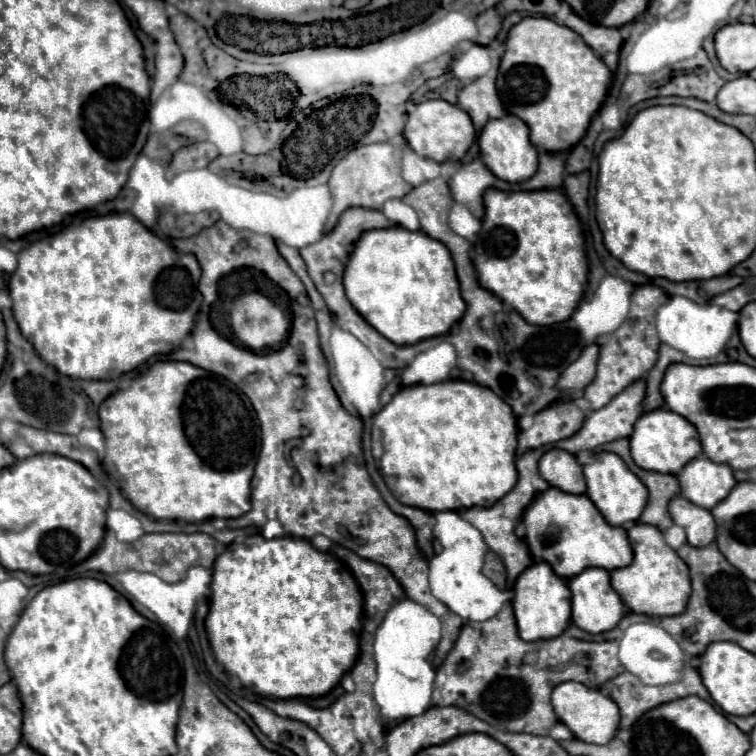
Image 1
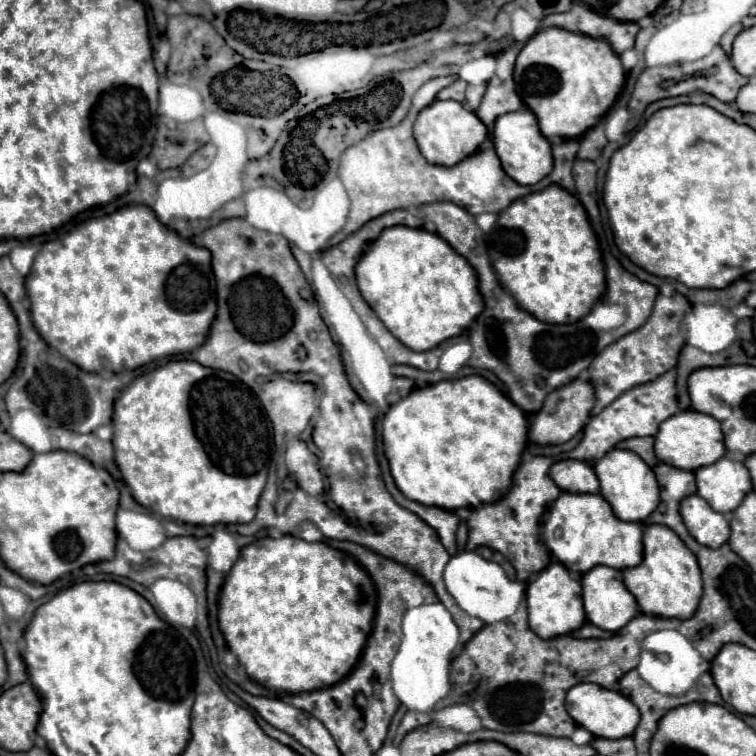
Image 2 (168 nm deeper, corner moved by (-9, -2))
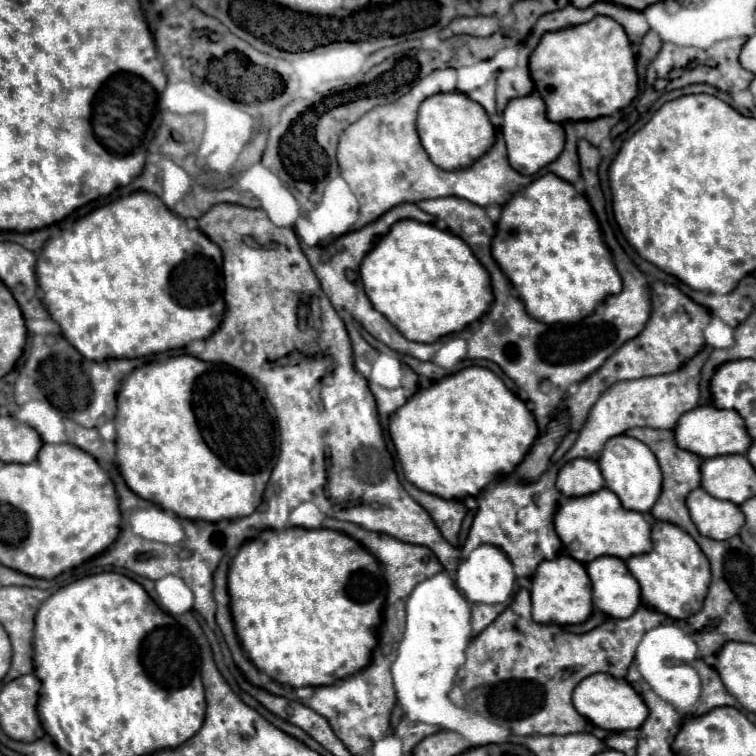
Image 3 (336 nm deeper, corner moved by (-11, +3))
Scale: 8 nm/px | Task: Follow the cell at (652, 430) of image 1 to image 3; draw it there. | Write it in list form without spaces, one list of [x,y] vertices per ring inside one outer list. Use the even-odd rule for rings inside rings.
[[[698,406],[680,416],[674,428],[674,442],[680,450],[688,450],[700,458],[712,458],[720,454],[746,454],[752,438],[748,436],[742,418],[734,410],[718,410],[716,406]]]

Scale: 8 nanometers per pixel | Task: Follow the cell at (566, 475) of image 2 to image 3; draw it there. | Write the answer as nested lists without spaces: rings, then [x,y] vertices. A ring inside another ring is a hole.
[[[574,458],[560,468],[556,488],[564,496],[584,496],[604,488],[604,476],[594,460]]]

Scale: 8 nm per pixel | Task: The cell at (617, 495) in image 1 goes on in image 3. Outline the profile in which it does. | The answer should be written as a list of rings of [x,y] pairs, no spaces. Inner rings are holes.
[[[624,434],[610,438],[602,450],[598,464],[600,464],[602,476],[606,480],[606,486],[620,498],[620,502],[626,510],[636,510],[636,512],[652,510],[652,506],[656,504],[656,498],[660,498],[662,474],[660,474],[656,456],[652,454],[652,450],[648,450],[648,446],[644,446],[640,440],[624,436]]]

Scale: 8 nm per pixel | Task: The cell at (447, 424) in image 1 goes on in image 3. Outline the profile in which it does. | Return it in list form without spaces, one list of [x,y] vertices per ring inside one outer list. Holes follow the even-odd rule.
[[[480,366],[420,388],[390,416],[390,438],[406,480],[448,500],[478,496],[494,480],[512,474],[536,436],[538,424],[526,404],[492,370]]]

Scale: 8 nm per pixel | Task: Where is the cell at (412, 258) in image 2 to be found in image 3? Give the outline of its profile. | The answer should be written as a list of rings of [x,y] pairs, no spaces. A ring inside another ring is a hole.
[[[400,220],[386,236],[380,238],[360,264],[360,278],[374,308],[412,342],[436,342],[442,336],[462,332],[488,310],[494,298],[490,276],[472,250],[468,250],[468,244],[448,230],[438,230],[432,224],[416,220]]]

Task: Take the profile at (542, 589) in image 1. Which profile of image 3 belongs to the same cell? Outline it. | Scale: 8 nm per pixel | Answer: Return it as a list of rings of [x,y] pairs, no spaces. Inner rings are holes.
[[[572,556],[544,560],[532,576],[532,618],[540,624],[580,624],[592,612],[592,584],[586,568]]]

